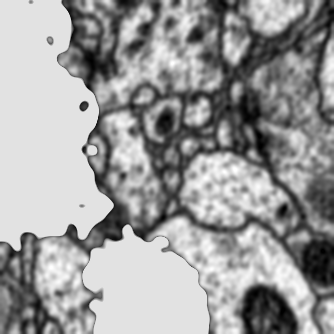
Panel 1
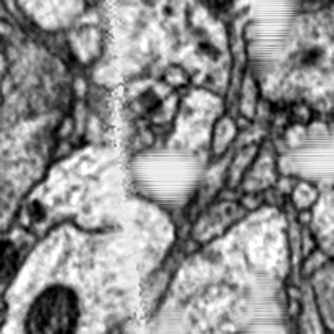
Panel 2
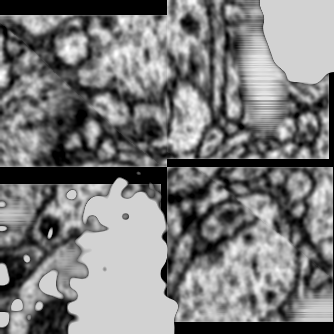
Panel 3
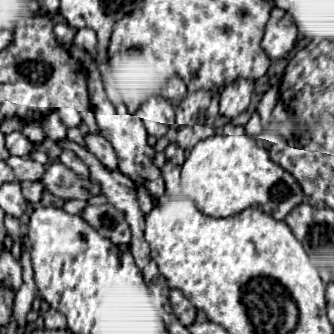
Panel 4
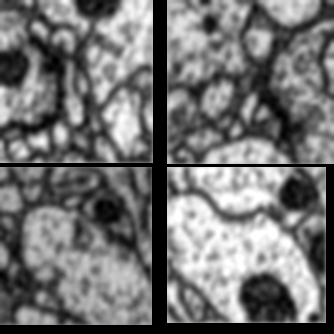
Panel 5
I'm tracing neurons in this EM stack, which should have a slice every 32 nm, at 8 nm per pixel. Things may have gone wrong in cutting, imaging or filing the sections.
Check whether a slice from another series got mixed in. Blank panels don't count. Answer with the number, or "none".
none

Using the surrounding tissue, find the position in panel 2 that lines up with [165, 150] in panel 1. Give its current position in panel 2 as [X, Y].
[150, 129]

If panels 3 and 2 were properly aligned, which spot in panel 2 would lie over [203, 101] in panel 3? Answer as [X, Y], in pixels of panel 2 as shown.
[216, 98]

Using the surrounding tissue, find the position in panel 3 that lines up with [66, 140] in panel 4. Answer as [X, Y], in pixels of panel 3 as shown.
[239, 135]

